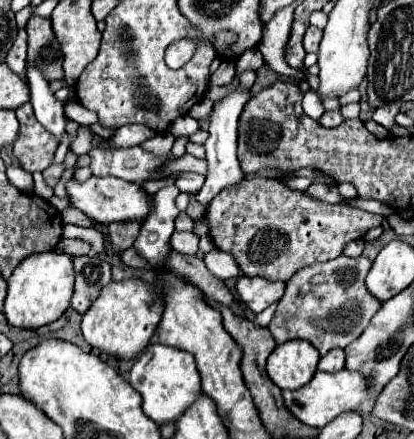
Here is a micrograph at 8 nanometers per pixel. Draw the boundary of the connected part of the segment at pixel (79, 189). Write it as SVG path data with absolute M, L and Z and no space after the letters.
M89 177L85 183L67 183L67 193L73 203L73 207L81 209L89 219L95 223L123 223L123 221L139 221L143 223L147 215L151 213L151 195L139 187L137 183L119 181L115 177Z

